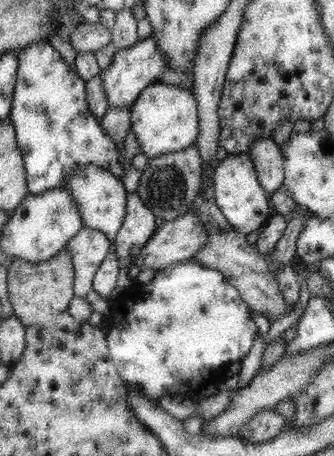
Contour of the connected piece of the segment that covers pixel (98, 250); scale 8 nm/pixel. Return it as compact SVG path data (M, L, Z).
M83 227L75 238L70 239L65 250L72 253L75 265L75 295L86 299L93 310L107 317L113 307L111 299L100 296L92 285L101 263L114 252L113 241L105 232Z

